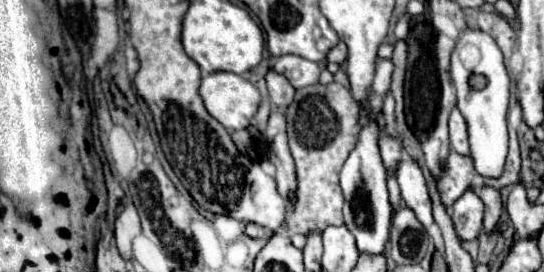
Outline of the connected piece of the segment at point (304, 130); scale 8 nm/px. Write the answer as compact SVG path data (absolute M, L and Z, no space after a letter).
M333 81L329 85L311 85L295 91L293 103L285 111L287 117L287 135L289 135L289 147L295 159L295 173L297 173L297 189L293 193L293 199L287 205L287 217L285 223L293 233L309 235L309 229L317 229L317 233L323 233L329 225L343 225L343 193L339 187L339 171L345 163L345 157L353 151L353 145L357 145L357 133L361 131L359 119L359 105L353 99L351 91L343 87L341 83Z

